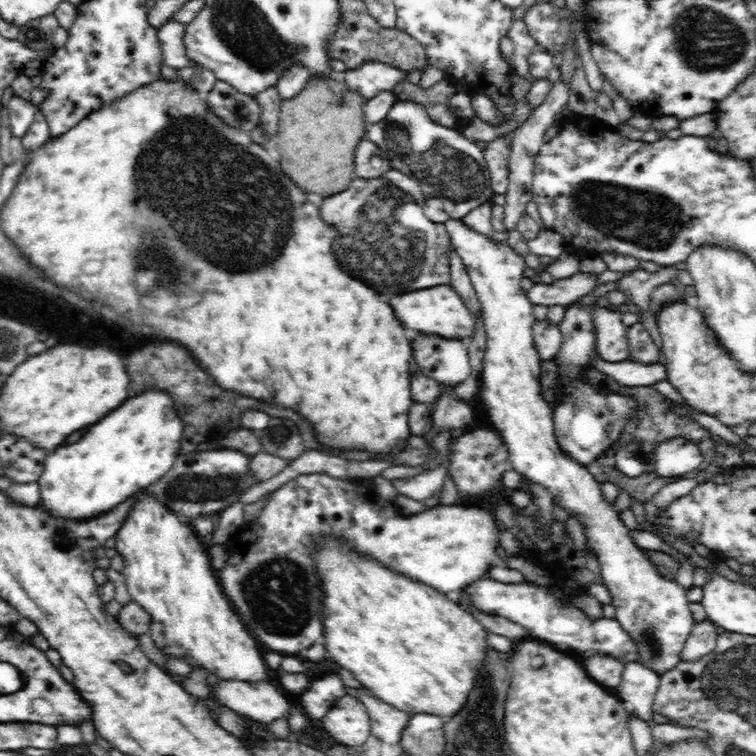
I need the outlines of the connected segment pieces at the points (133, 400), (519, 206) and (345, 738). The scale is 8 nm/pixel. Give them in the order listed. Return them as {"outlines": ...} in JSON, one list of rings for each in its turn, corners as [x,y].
{"outlines":[[[[160,389],[148,390],[139,395],[126,399],[118,408],[103,416],[98,422],[88,427],[88,431],[76,442],[76,444],[67,444],[58,449],[54,449],[48,453],[43,466],[42,474],[38,481],[40,487],[40,502],[46,506],[46,509],[54,515],[54,517],[62,517],[64,519],[72,519],[74,521],[83,521],[86,519],[93,519],[95,516],[112,510],[117,504],[124,502],[126,499],[134,496],[134,494],[145,490],[153,482],[161,479],[175,463],[175,460],[180,455],[180,440],[182,437],[182,419],[178,416],[177,410],[174,406],[174,397]]],[[[558,80],[553,84],[548,96],[530,111],[528,118],[515,131],[511,132],[511,156],[508,161],[509,184],[505,193],[506,205],[503,206],[504,229],[506,229],[506,232],[517,228],[520,218],[525,213],[526,205],[532,201],[531,185],[533,184],[535,161],[538,153],[546,145],[544,143],[544,134],[546,134],[546,128],[554,122],[559,110],[566,105],[569,90],[569,84],[566,84],[563,80]]],[[[348,694],[342,697],[320,720],[320,725],[338,743],[361,747],[370,736],[370,716],[358,699]]]]}

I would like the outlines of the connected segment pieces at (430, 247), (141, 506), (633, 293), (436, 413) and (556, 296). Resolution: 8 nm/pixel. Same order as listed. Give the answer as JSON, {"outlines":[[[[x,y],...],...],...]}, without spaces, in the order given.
{"outlines":[[[[391,169],[379,178],[362,179],[356,176],[344,192],[324,200],[324,204],[320,206],[322,218],[329,226],[332,224],[338,232],[334,240],[334,254],[342,266],[354,264],[354,272],[350,272],[350,276],[362,280],[372,288],[386,286],[382,290],[384,294],[391,294],[391,296],[418,290],[418,288],[450,285],[451,239],[444,225],[427,220],[423,212],[423,203],[426,198],[416,179]]],[[[142,495],[139,499],[136,499],[135,503],[131,506],[126,518],[123,520],[122,526],[114,535],[114,538],[115,549],[124,559],[124,568],[121,574],[124,577],[131,599],[140,604],[140,606],[150,614],[152,621],[148,633],[155,642],[156,647],[164,653],[166,658],[182,658],[186,659],[191,667],[206,667],[208,673],[215,674],[222,682],[234,682],[235,680],[240,680],[241,682],[256,682],[256,680],[264,680],[264,678],[266,678],[264,658],[262,658],[262,654],[258,652],[256,640],[248,634],[248,630],[246,630],[244,624],[240,622],[240,616],[234,612],[234,605],[226,598],[226,593],[222,590],[216,570],[211,565],[208,549],[200,543],[200,536],[193,528],[188,526],[188,523],[184,521],[182,516],[170,510],[166,507],[166,504],[158,501],[158,498],[154,497],[154,495]]],[[[659,265],[656,272],[633,268],[631,272],[624,275],[618,283],[618,291],[627,295],[630,303],[646,309],[651,304],[651,295],[658,286],[677,280],[681,270],[673,266]]],[[[442,385],[440,396],[435,400],[433,408],[433,433],[441,430],[459,428],[464,431],[470,430],[477,422],[474,415],[474,408],[471,403],[462,401],[454,395],[452,386]]],[[[580,271],[570,278],[555,280],[551,284],[536,283],[526,294],[534,305],[566,307],[591,292],[596,287],[596,280],[598,275]]]]}

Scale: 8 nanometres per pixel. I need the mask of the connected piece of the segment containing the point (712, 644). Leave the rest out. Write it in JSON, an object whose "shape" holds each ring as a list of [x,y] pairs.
{"shape":[[[708,618],[695,623],[688,641],[684,644],[681,662],[698,662],[702,656],[714,652],[719,636],[716,628],[718,625]]]}

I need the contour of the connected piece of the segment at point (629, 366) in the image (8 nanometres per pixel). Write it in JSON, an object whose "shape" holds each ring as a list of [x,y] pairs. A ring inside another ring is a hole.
{"shape":[[[600,358],[592,360],[594,368],[611,376],[624,386],[654,385],[660,380],[666,380],[666,365],[664,361],[642,363],[634,361],[606,362]]]}

